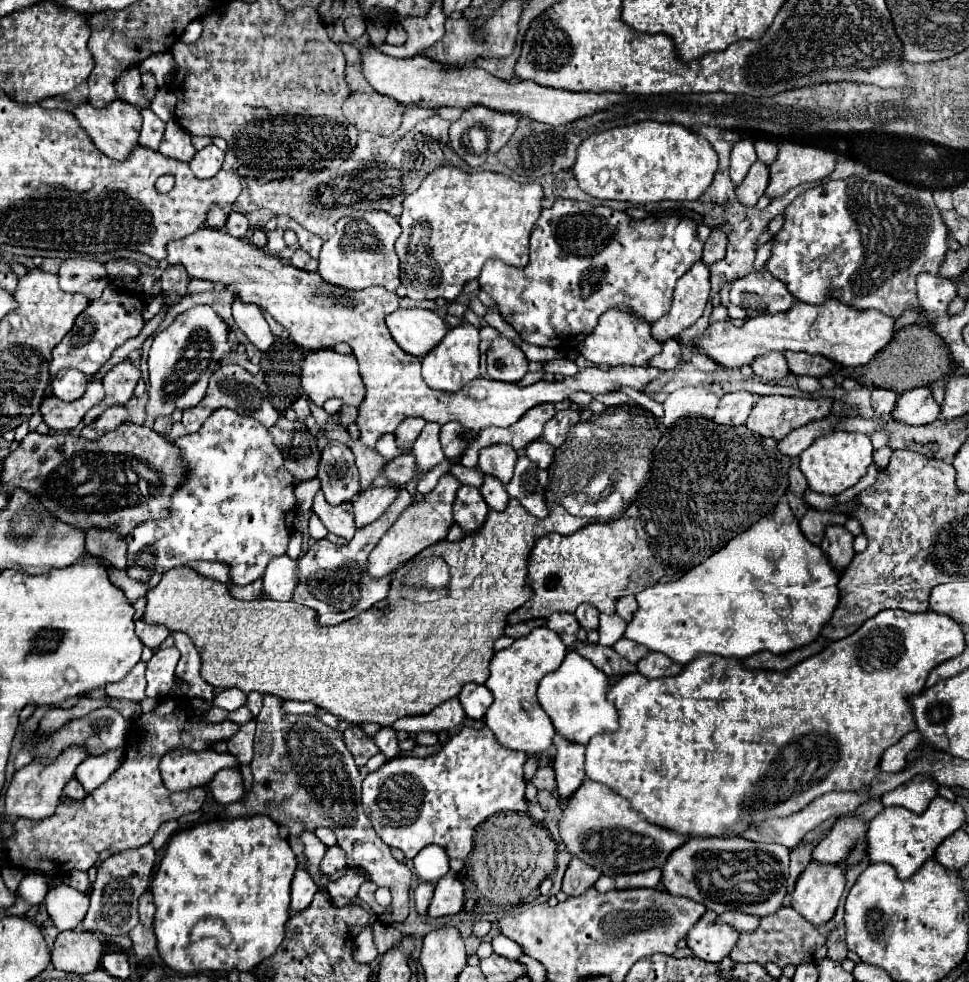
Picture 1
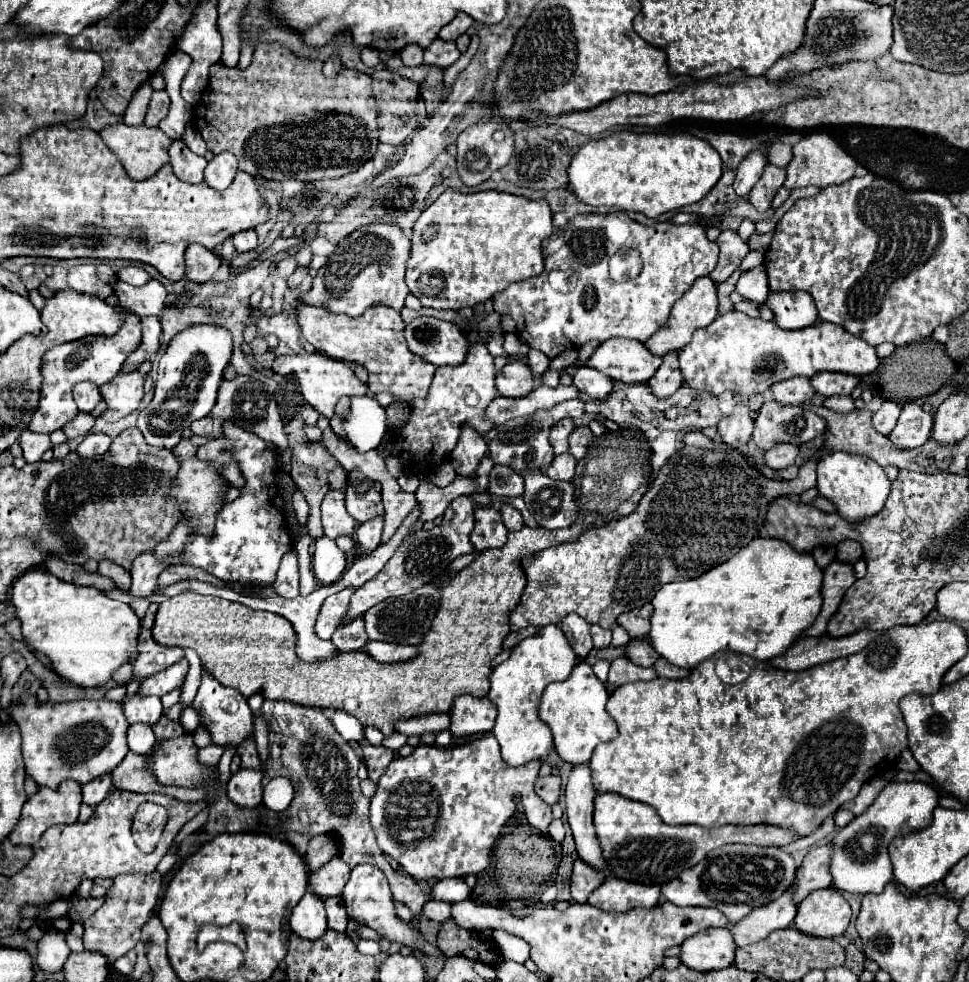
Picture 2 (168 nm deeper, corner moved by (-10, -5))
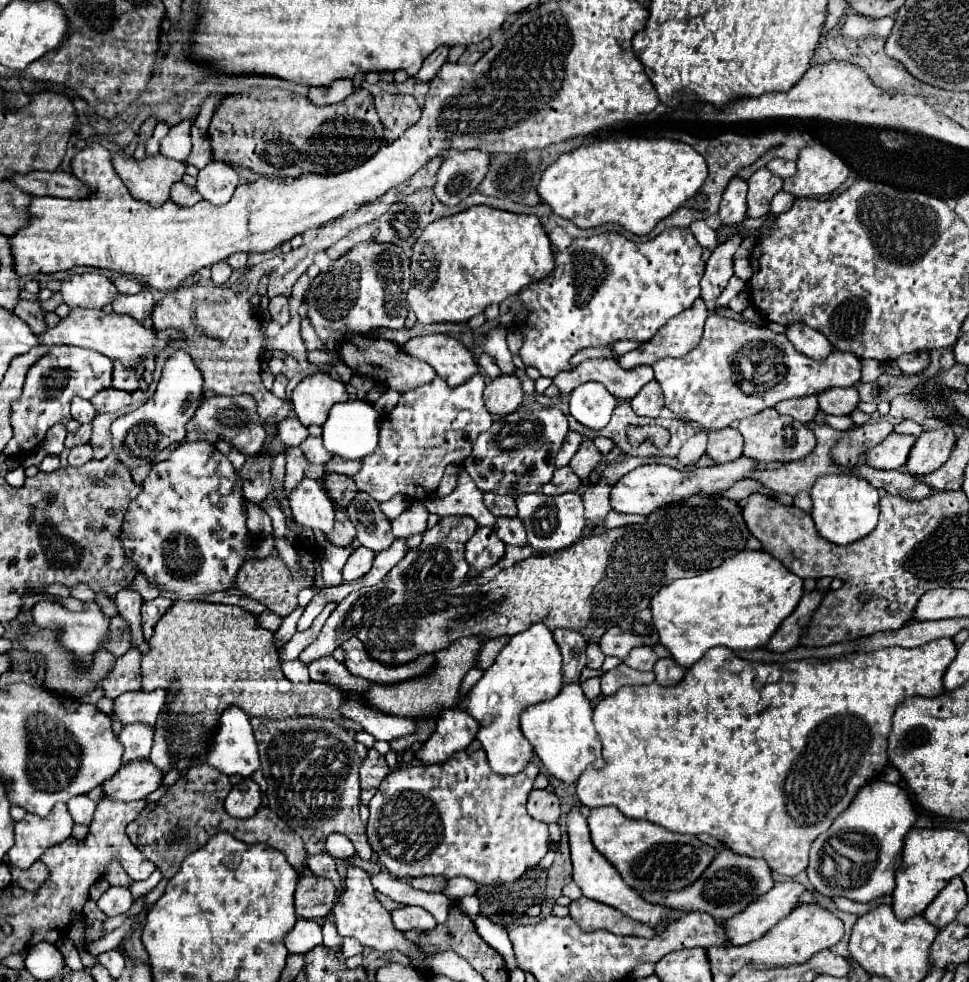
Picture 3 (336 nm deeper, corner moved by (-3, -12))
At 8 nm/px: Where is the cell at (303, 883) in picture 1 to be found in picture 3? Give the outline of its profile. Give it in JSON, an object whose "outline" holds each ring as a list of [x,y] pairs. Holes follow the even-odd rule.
{"outline":[[[298,918],[296,926],[288,932],[286,936],[286,948],[294,954],[294,952],[300,952],[300,954],[306,954],[308,950],[312,950],[314,946],[320,946],[322,944],[322,928],[318,922],[312,922],[312,920],[304,920],[304,918]]]}

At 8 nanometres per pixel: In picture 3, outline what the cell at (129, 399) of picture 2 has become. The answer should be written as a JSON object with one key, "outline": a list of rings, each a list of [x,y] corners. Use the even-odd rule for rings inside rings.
{"outline":[[[106,388],[106,390],[100,390],[90,402],[98,412],[118,412],[130,404],[130,394],[122,390]]]}

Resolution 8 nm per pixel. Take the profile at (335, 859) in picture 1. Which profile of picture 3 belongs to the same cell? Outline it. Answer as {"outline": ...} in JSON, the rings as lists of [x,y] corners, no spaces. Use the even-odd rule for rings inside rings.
{"outline":[[[314,874],[302,876],[296,888],[296,914],[300,918],[318,920],[330,914],[336,902],[336,888],[328,878]]]}

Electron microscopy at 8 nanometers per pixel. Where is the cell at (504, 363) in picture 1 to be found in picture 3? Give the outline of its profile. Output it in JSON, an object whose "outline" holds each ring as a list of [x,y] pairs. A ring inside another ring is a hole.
{"outline":[[[498,376],[484,390],[484,404],[492,416],[508,416],[520,408],[524,398],[522,384],[516,376]]]}

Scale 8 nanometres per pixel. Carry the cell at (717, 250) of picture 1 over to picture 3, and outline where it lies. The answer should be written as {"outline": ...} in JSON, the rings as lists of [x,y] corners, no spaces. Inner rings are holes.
{"outline":[[[734,236],[728,242],[722,242],[706,262],[706,272],[702,278],[702,300],[714,302],[720,292],[726,288],[728,280],[734,276],[734,252],[738,250],[742,238]]]}

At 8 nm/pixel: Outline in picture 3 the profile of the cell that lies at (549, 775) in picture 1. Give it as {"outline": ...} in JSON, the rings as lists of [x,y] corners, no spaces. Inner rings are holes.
{"outline":[[[532,790],[528,800],[528,814],[540,822],[552,824],[560,818],[560,800],[548,790]]]}

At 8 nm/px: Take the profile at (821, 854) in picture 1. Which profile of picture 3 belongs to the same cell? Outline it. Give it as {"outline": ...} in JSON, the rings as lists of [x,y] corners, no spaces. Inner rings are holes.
{"outline":[[[794,880],[774,884],[768,894],[762,894],[762,898],[748,904],[740,914],[722,922],[724,930],[728,930],[728,944],[744,946],[762,938],[796,908],[798,896],[804,890],[806,888]]]}

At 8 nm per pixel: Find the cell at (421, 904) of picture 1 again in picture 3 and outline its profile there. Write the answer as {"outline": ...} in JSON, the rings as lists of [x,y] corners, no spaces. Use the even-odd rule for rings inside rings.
{"outline":[[[450,878],[444,890],[448,898],[456,898],[456,900],[464,896],[476,896],[476,892],[478,892],[478,884],[472,882],[470,878]]]}

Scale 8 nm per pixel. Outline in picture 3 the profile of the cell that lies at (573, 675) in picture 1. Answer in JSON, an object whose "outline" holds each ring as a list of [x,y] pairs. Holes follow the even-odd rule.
{"outline":[[[566,684],[556,698],[534,704],[522,712],[522,734],[532,744],[546,770],[566,784],[576,784],[586,768],[604,766],[602,742],[594,730],[593,710],[580,684]]]}

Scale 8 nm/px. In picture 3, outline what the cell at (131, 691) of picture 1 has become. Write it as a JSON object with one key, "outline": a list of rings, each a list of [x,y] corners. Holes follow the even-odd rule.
{"outline":[[[130,724],[124,726],[120,732],[120,742],[124,746],[122,764],[130,764],[136,760],[146,760],[152,750],[152,730],[144,724]]]}

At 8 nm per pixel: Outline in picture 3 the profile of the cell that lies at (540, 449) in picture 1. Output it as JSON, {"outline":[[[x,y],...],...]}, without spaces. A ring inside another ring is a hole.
{"outline":[[[566,466],[566,468],[554,470],[554,478],[542,486],[542,492],[548,496],[554,496],[564,492],[578,492],[580,486],[582,486],[582,480],[572,472],[570,466]]]}

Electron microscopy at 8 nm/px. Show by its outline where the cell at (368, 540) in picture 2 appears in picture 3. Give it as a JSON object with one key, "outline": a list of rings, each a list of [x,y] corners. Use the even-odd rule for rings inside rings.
{"outline":[[[360,546],[358,550],[354,550],[354,554],[348,558],[344,570],[342,570],[342,582],[354,582],[360,580],[368,574],[368,570],[372,568],[372,560],[374,560],[374,552]]]}

